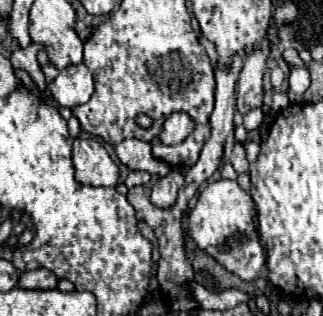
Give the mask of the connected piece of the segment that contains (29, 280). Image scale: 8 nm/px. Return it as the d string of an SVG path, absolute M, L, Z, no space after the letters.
M48 269L26 271L20 275L20 281L18 281L18 287L22 287L22 289L48 291L48 289L56 289L56 285L58 285L58 277L52 275L52 271L48 271Z

